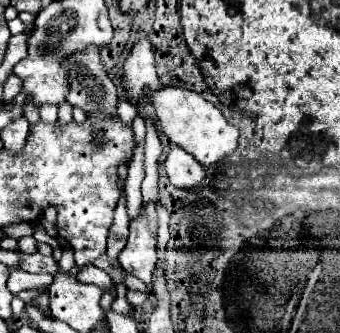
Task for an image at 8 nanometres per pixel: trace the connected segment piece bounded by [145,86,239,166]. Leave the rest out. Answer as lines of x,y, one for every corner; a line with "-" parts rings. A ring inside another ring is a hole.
161,86
159,90
145,92
145,94
147,94
147,100
153,104
161,130
169,138
169,142
193,154
195,160
201,162
203,166
215,164
225,154
231,154
235,150
239,130
231,126
225,120
225,116
211,102
201,98
197,92
181,86

